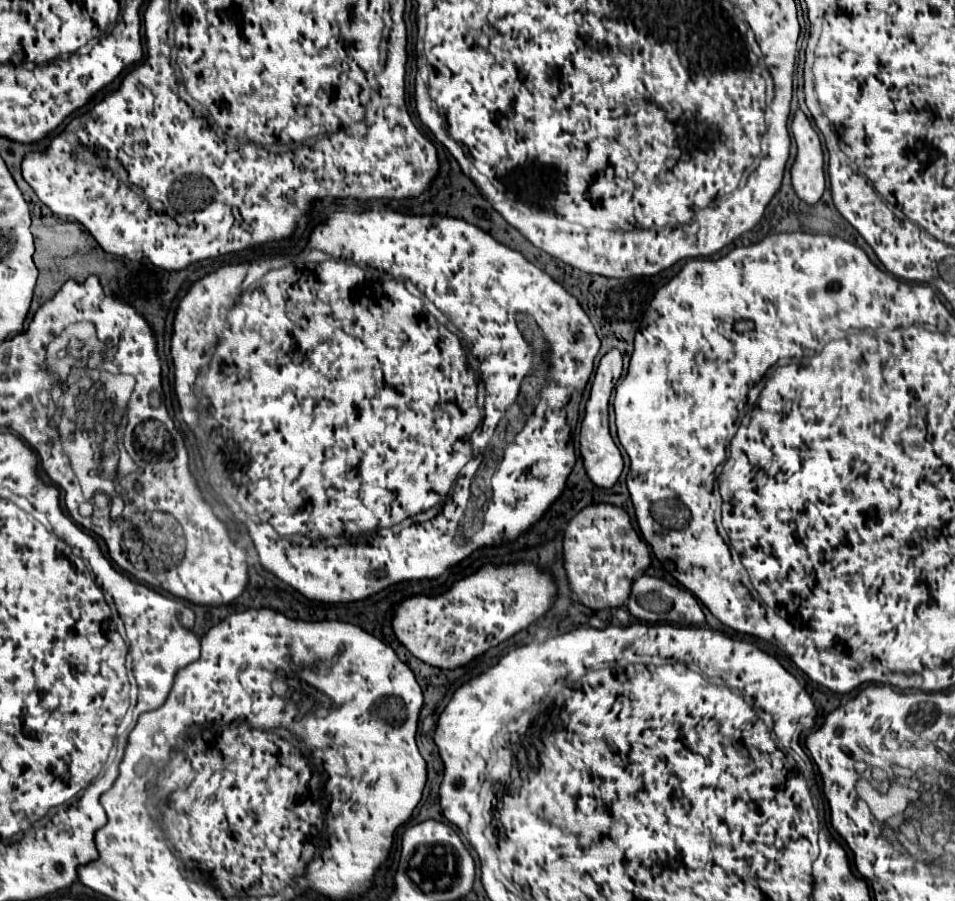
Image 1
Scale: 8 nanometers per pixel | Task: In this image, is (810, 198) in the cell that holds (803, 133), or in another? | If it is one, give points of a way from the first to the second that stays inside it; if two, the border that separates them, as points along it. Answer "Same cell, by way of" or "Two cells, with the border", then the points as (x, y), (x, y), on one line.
Same cell, by way of (814, 166)

